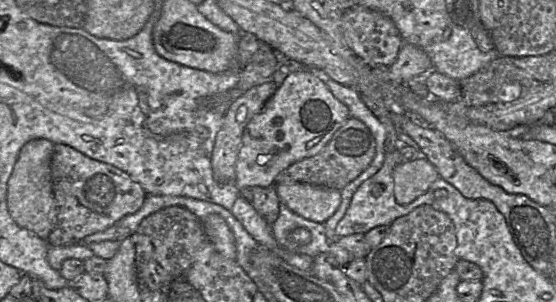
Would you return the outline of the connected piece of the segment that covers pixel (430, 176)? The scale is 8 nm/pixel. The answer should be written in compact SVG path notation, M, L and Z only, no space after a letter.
M425 158L398 164L393 170L395 200L407 205L425 194L440 176L436 168Z

